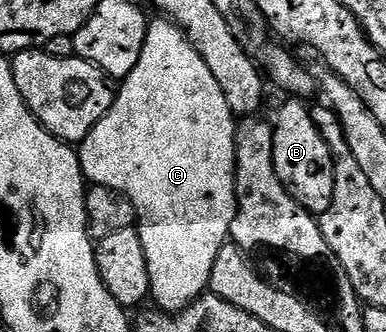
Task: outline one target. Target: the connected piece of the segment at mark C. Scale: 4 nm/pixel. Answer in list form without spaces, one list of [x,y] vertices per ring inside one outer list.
[[[170,19],[152,20],[147,26],[145,47],[141,51],[141,59],[137,67],[128,77],[122,78],[118,86],[115,102],[106,115],[96,123],[93,131],[78,146],[79,165],[83,168],[83,176],[91,185],[104,185],[113,191],[123,193],[130,199],[135,208],[135,220],[141,235],[141,247],[145,247],[145,259],[149,263],[149,283],[151,284],[152,302],[156,301],[162,312],[172,315],[190,307],[197,298],[208,292],[211,284],[213,263],[217,259],[217,251],[228,244],[231,236],[231,220],[235,214],[235,130],[237,118],[231,112],[229,103],[225,99],[225,91],[221,91],[221,83],[213,79],[213,71],[209,71],[209,63],[201,59],[201,55],[189,43],[189,39]]]

